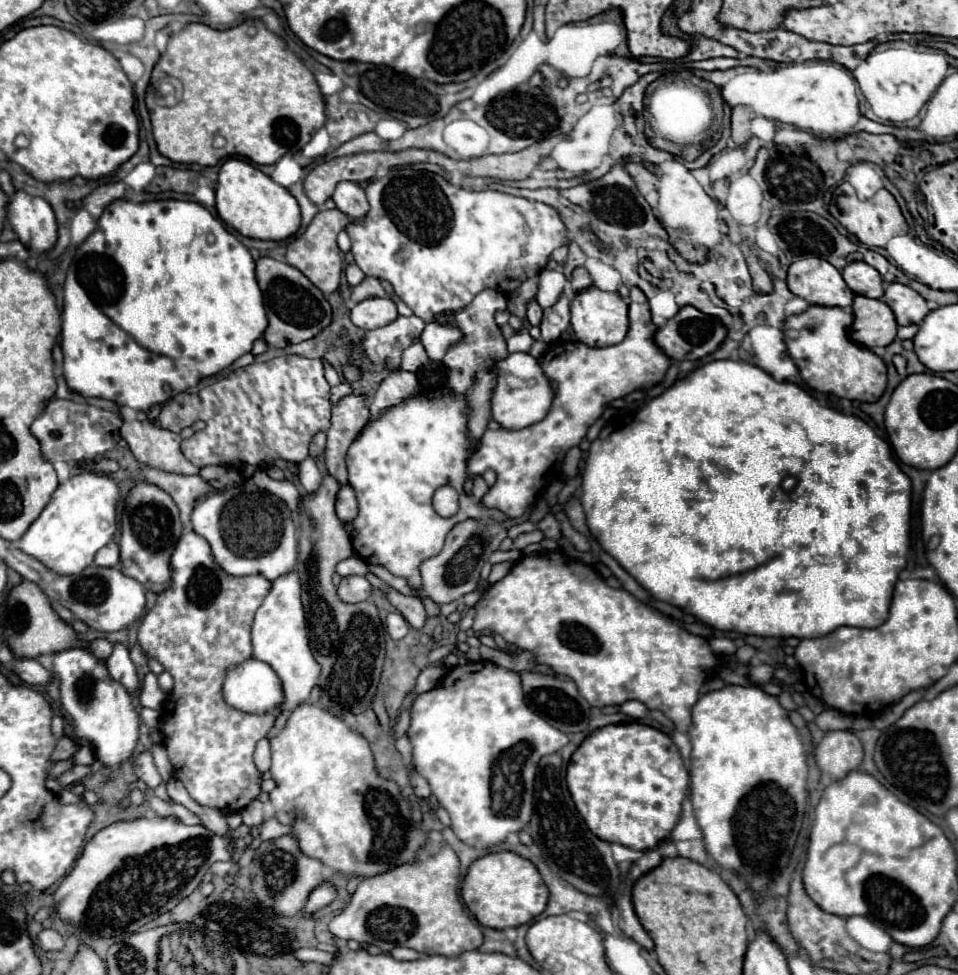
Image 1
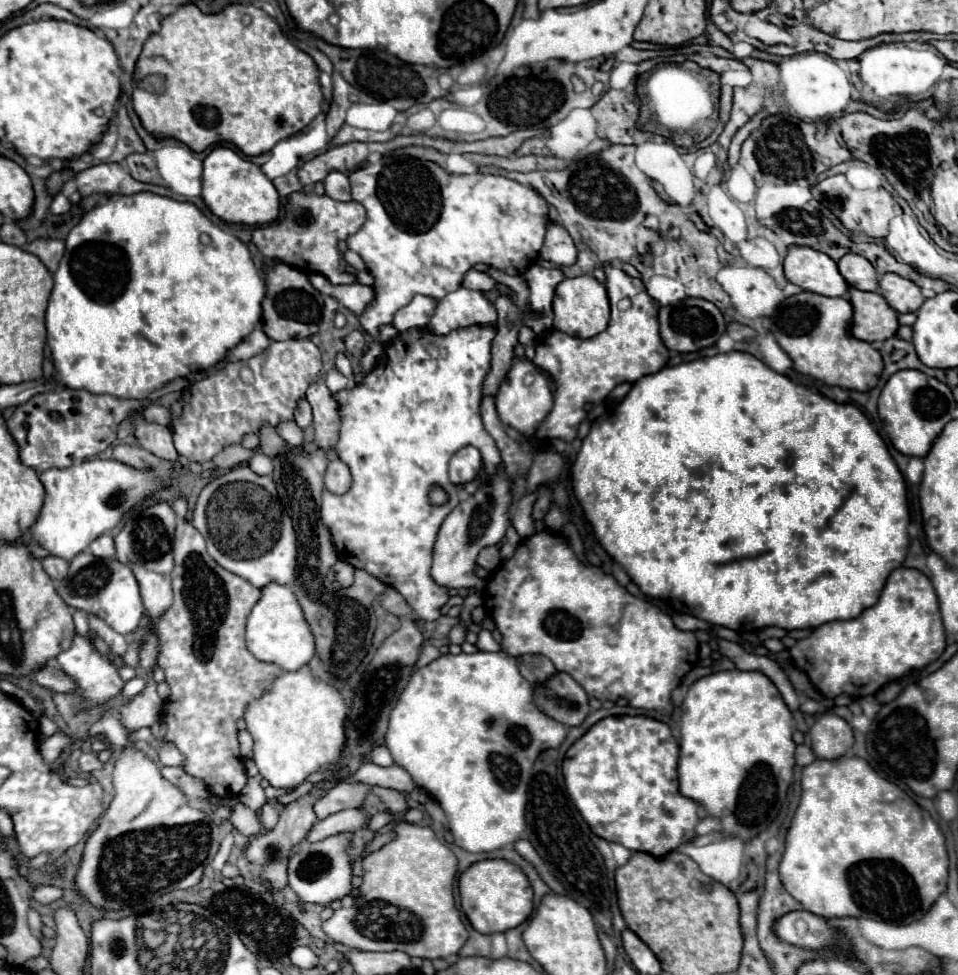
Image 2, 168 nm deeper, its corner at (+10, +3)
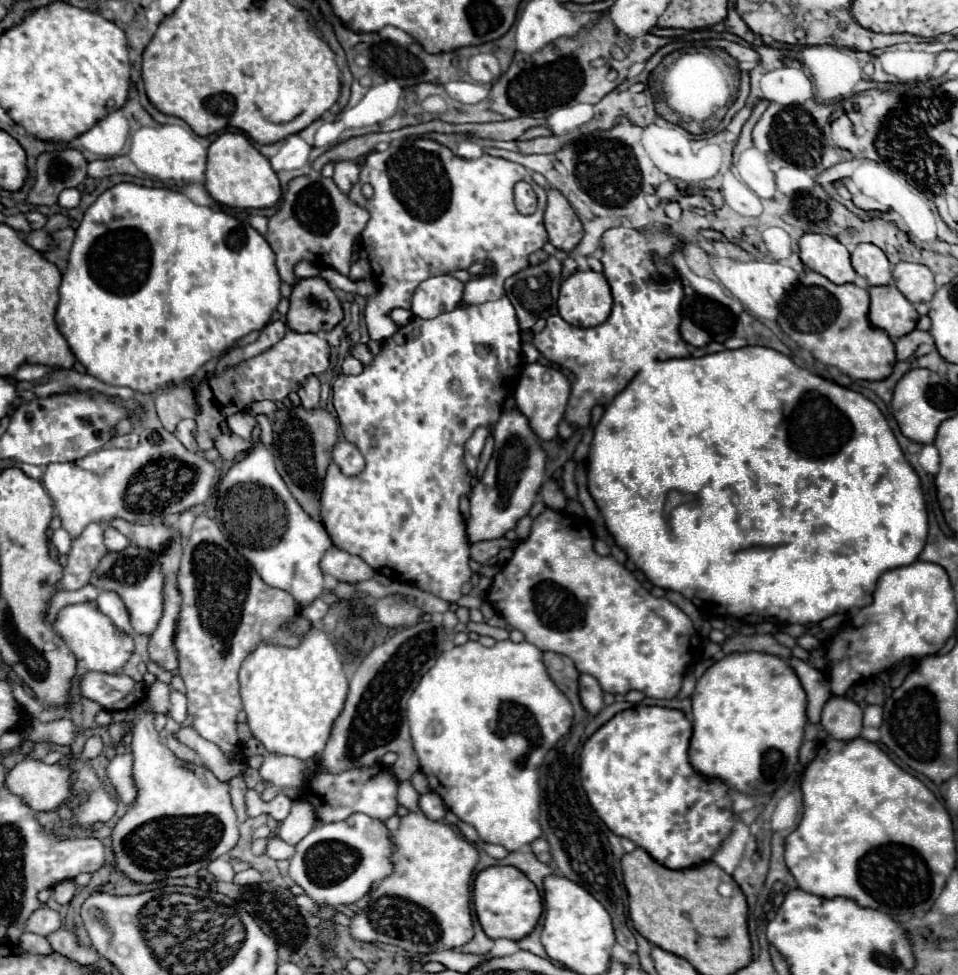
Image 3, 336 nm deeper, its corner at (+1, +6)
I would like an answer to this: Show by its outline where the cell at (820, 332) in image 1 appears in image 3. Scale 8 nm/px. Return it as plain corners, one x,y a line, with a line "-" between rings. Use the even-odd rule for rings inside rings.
808,270
780,304
780,328
822,364
836,366
850,378
884,380
896,364
894,344
886,332
870,324
868,306
868,290
856,284
838,286
826,276

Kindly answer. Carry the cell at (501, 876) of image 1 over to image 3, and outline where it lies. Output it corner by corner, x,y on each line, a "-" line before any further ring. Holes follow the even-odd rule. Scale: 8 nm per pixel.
492,866
482,870
474,880
474,910
488,938
510,938
518,942
536,928
542,914
542,898
538,888
518,868

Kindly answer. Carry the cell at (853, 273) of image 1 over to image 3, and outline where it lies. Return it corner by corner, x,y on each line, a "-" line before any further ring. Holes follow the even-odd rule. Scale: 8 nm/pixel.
858,244
852,252
852,266
868,280
868,286
884,286
892,282
892,266
886,254
874,244

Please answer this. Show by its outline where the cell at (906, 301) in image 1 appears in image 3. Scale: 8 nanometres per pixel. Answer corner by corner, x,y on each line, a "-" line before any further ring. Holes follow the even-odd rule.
900,262
894,266
892,270
894,276
894,284
896,288
912,302
930,302
934,292
936,292
936,284
934,284
934,274
928,266
924,264
916,264
916,262

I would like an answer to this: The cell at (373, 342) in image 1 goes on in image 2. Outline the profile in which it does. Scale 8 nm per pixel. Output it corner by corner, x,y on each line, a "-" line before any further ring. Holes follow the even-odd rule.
417,295
413,297
413,301
409,305
405,305
403,309
399,309
393,317
393,327
401,333
401,331
409,331
409,327
425,327
429,323
429,317
435,309
435,299

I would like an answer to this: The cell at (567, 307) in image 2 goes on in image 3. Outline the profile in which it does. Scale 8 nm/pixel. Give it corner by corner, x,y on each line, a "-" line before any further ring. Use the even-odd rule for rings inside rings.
578,270
562,282
558,314
572,326
598,326
612,310
612,294
604,274

